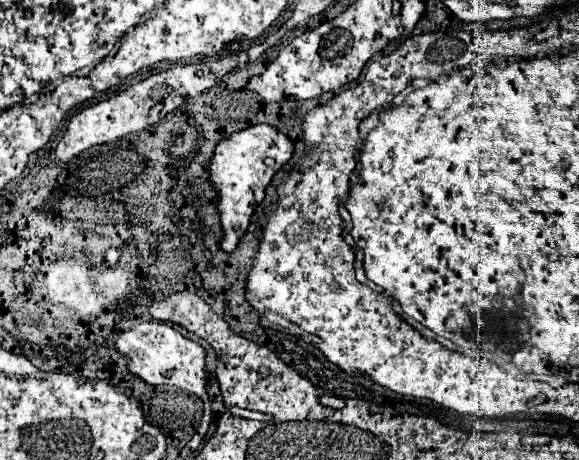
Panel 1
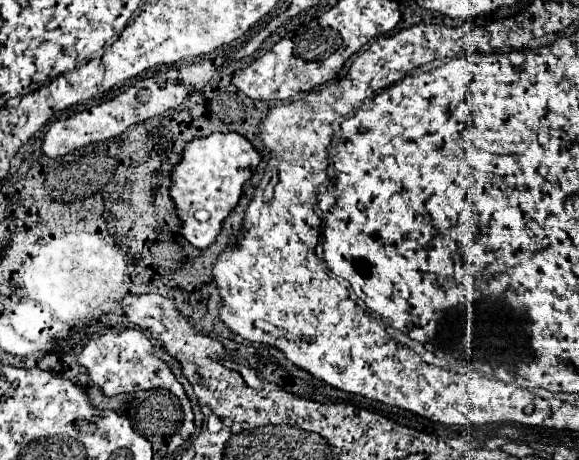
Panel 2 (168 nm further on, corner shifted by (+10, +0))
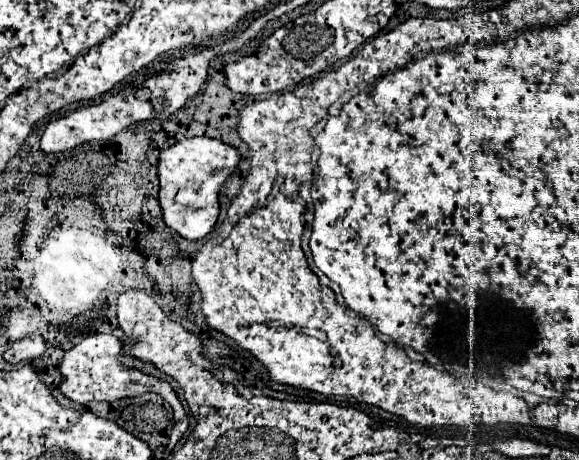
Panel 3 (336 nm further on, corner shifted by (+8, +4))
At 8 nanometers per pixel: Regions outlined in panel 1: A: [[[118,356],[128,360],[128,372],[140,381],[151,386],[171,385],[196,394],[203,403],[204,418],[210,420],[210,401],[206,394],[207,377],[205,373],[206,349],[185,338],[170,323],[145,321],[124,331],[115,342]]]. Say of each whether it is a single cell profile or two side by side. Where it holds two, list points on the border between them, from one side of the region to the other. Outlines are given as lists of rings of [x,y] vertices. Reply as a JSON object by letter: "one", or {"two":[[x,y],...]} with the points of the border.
{"A":"one"}

